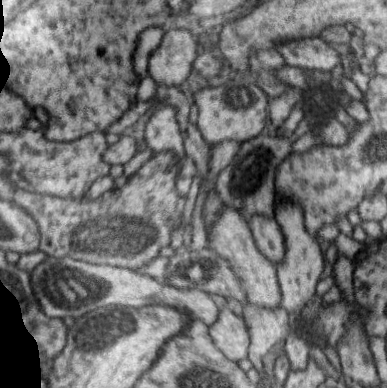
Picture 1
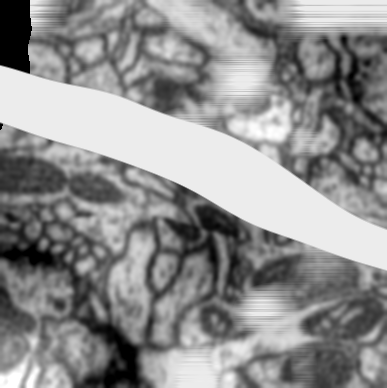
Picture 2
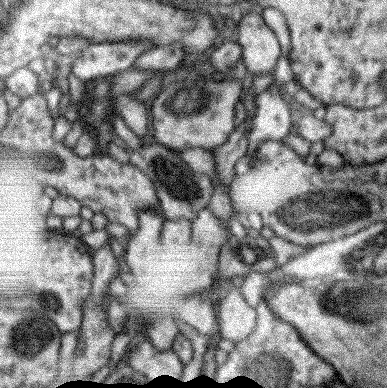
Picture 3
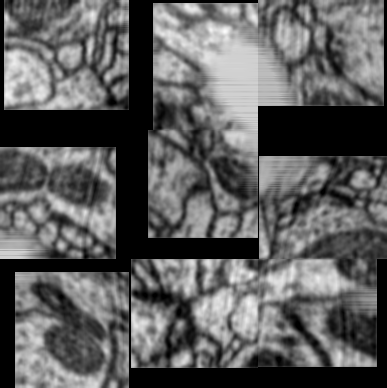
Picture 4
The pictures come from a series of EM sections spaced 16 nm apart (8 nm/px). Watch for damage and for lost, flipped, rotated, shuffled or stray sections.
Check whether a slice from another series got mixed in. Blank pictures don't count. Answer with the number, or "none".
none

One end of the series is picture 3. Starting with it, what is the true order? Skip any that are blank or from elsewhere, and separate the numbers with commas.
3, 1, 2, 4

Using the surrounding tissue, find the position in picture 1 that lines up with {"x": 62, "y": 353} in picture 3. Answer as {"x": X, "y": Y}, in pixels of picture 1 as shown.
{"x": 385, "y": 356}

